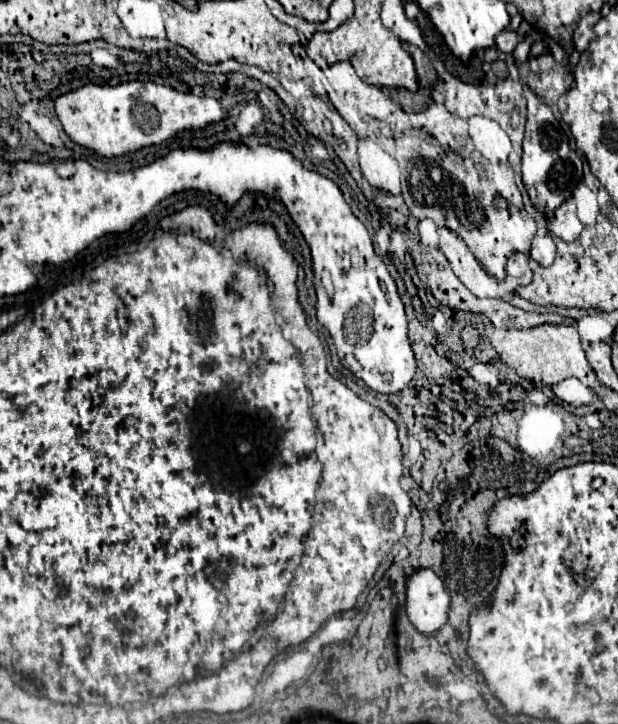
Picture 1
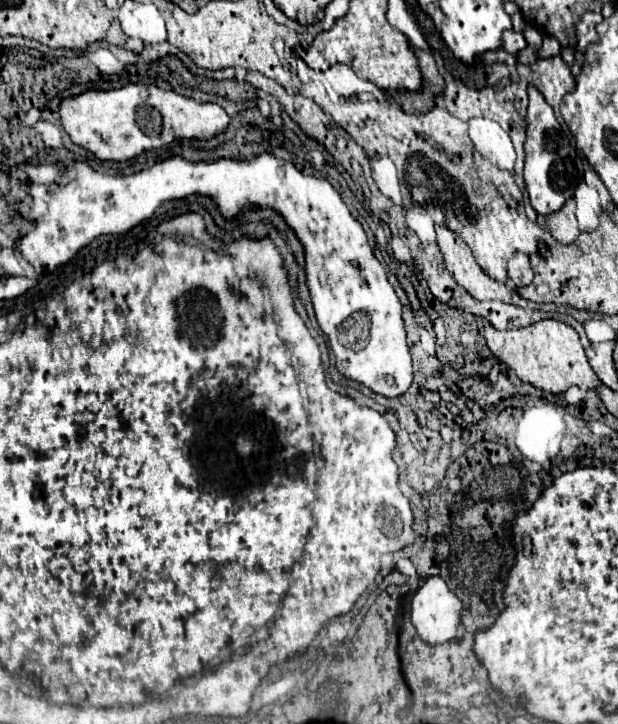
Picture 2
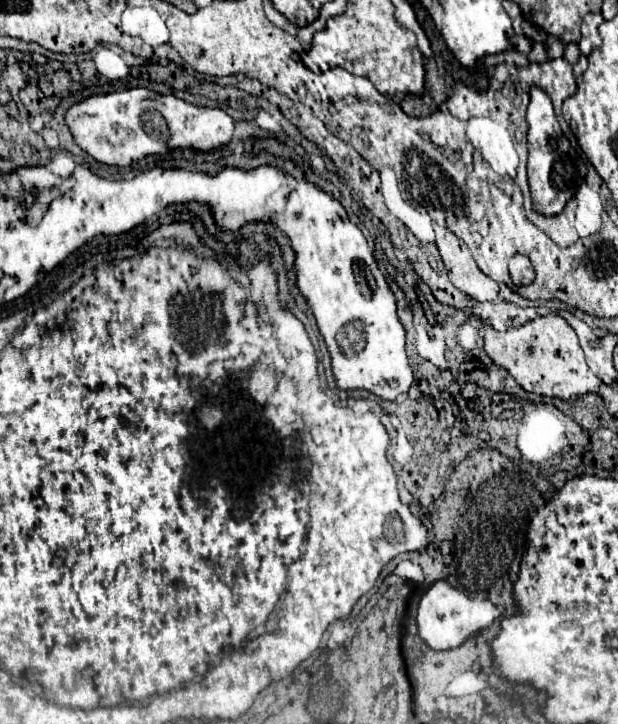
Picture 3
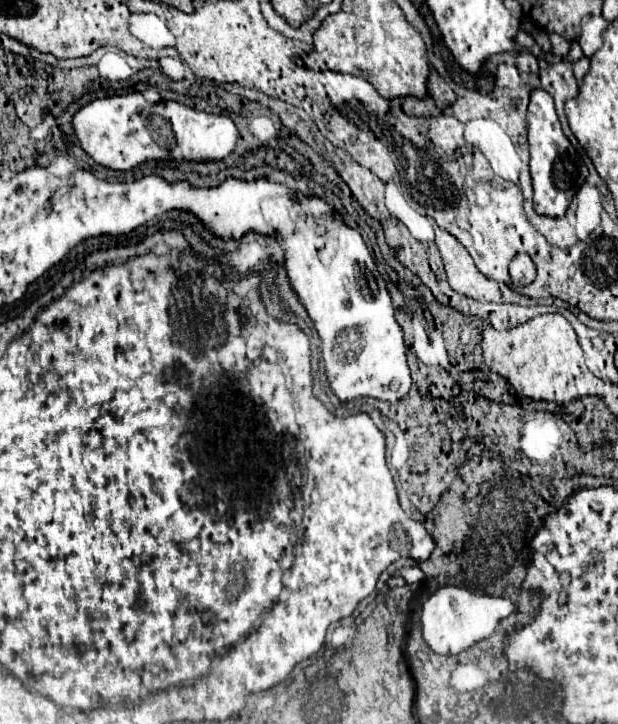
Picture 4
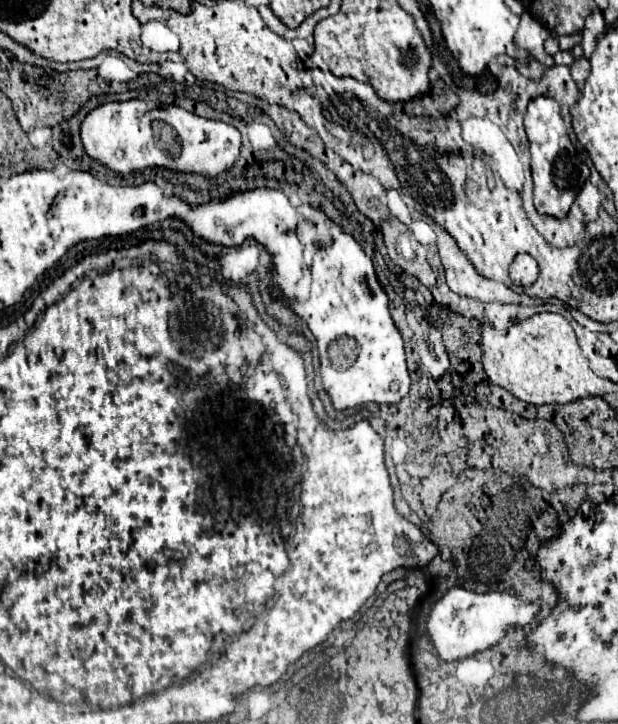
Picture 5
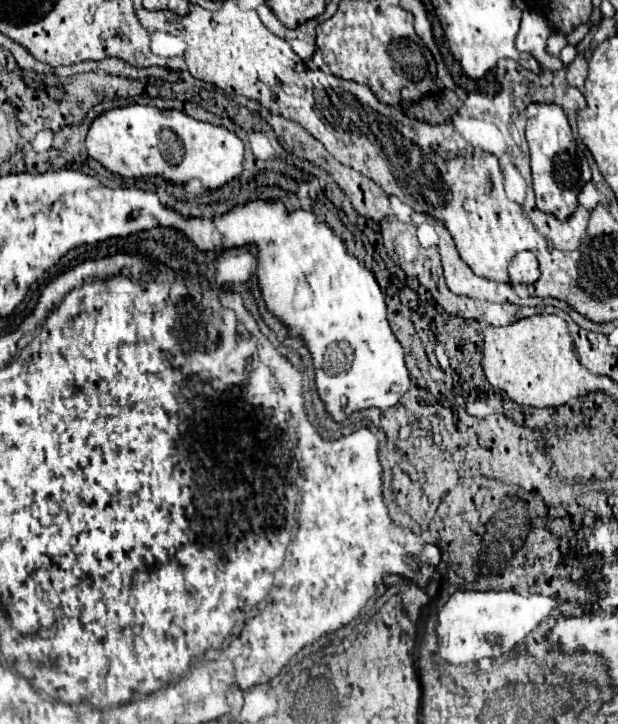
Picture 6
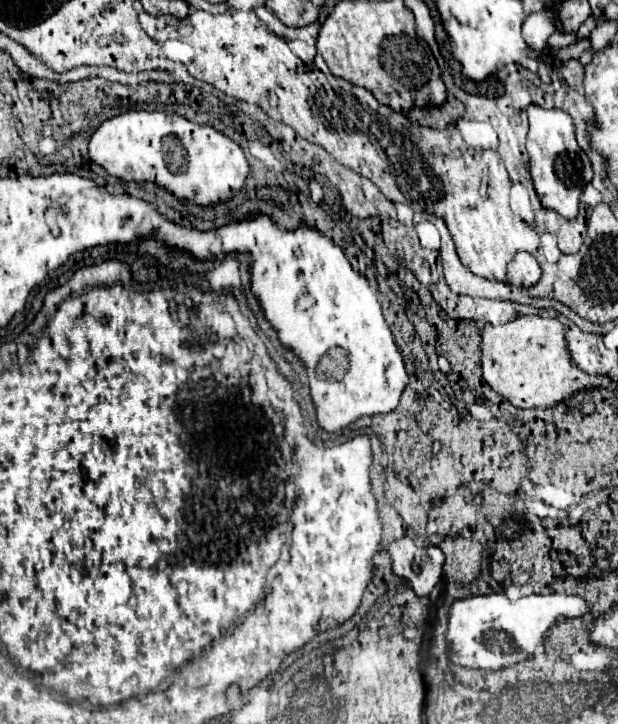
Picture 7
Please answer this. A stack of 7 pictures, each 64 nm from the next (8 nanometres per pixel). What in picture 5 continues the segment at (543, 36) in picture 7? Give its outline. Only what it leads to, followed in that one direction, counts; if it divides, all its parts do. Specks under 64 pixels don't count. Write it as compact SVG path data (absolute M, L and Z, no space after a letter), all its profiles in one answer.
M524 12L520 16L520 28L514 36L514 44L518 48L528 50L544 66L556 66L554 58L544 52L544 40L548 36L550 36L548 28L544 28L544 24L540 24L540 20L536 20L536 16L532 16L530 12Z

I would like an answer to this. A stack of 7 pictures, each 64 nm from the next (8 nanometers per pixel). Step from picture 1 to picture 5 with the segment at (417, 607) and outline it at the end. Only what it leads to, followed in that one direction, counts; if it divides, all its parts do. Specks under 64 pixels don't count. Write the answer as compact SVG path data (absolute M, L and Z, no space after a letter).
M450 588L442 600L432 606L428 620L428 634L432 638L438 656L446 662L456 662L488 648L494 648L504 640L512 628L528 626L542 610L542 600L526 602L508 592L472 592L464 588Z

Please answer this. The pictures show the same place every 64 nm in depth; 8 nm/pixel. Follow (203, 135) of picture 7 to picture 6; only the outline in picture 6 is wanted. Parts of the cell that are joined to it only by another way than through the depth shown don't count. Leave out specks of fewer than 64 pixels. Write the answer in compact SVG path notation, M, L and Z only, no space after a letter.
M128 106L104 112L88 130L86 150L90 158L106 170L120 176L160 176L176 186L186 186L192 178L202 182L202 188L220 190L244 172L244 144L222 126L198 122L178 110L158 110L154 106Z

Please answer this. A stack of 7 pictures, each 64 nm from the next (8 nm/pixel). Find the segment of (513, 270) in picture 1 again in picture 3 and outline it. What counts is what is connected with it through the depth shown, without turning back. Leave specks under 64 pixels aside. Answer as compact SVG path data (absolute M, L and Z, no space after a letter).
M516 254L516 256L510 260L510 278L512 278L512 284L514 284L514 286L532 284L532 280L534 280L534 268L532 268L528 256Z

